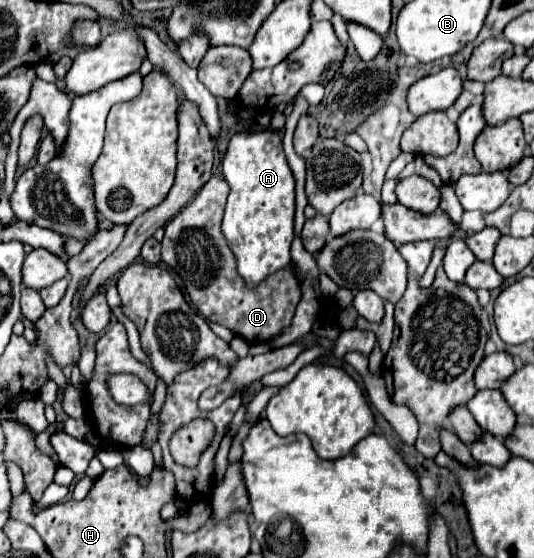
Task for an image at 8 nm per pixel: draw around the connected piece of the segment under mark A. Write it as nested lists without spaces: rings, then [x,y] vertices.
[[[257,131],[257,133],[235,133],[235,137],[229,141],[227,155],[223,159],[223,175],[225,181],[231,187],[231,193],[227,197],[225,217],[221,223],[223,237],[227,245],[231,245],[231,251],[237,259],[237,273],[243,277],[247,287],[257,287],[265,277],[271,273],[287,267],[291,263],[289,249],[293,241],[293,215],[295,215],[295,179],[287,165],[281,137],[271,131]]]

